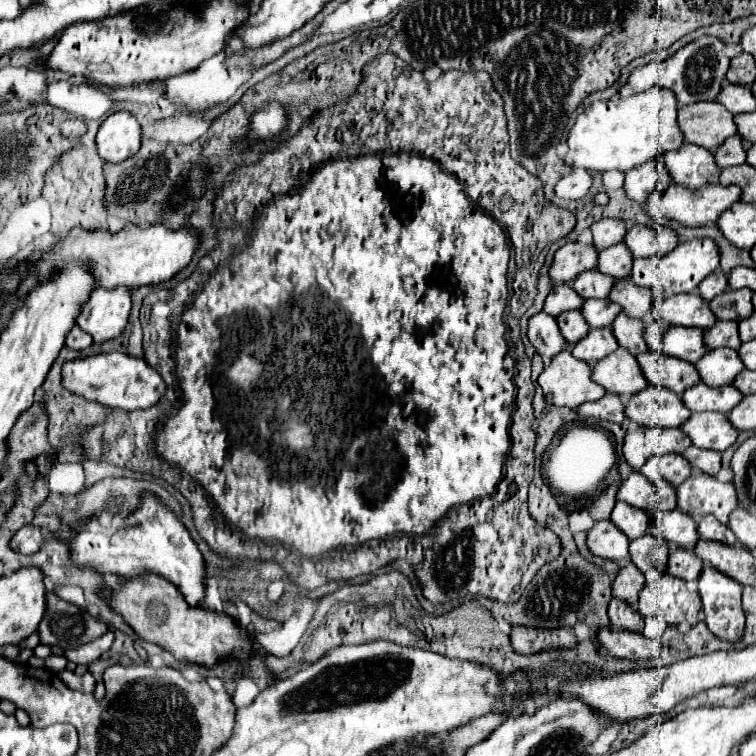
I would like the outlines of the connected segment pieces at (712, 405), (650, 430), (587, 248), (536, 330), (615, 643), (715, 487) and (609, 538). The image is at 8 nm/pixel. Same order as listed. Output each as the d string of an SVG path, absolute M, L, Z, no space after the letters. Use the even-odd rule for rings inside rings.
M698 383L684 391L682 401L690 411L730 413L738 405L738 401L742 401L742 395L738 389L732 389L732 385L728 385L728 389L712 389Z
M634 425L628 429L622 455L626 463L638 471L650 457L666 453L684 453L692 443L690 439L676 429L658 429L658 427L640 427Z
M566 243L562 249L556 251L552 259L552 265L548 269L550 281L554 285L574 281L580 273L596 267L596 257L598 257L598 251L594 249L594 245Z
M536 313L528 319L526 335L544 361L550 361L550 357L566 349L566 341L560 335L556 319L546 313Z
M600 629L598 633L600 647L608 649L614 657L630 659L630 661L646 661L656 659L660 655L660 643L656 639L646 639L640 633L614 633L612 629Z
M698 471L676 487L676 503L680 511L692 517L714 515L726 525L728 515L738 507L738 497L732 483L720 483Z
M598 521L590 531L586 545L592 555L610 559L610 561L626 561L628 559L628 537L620 533L612 525L612 521Z

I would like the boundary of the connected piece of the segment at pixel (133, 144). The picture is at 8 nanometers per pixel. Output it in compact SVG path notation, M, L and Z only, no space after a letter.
M128 111L112 113L104 119L96 135L98 155L106 163L120 163L140 149L140 125Z

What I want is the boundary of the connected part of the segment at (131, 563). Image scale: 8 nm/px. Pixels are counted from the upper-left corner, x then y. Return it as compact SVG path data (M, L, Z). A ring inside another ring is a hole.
M144 495L142 507L126 519L114 515L110 527L102 527L96 517L84 521L84 529L68 541L68 547L78 565L102 569L104 573L114 573L120 577L134 577L144 571L154 571L176 585L190 607L200 607L204 603L204 557L180 519L154 495Z

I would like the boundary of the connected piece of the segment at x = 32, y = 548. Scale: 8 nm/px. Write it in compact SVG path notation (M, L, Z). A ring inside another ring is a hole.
M26 525L20 531L16 531L16 535L12 537L12 541L8 545L12 551L16 551L20 555L32 555L42 547L42 543L48 537L50 537L48 529L36 529L32 525Z

